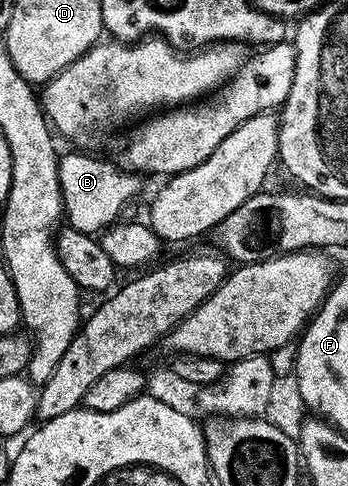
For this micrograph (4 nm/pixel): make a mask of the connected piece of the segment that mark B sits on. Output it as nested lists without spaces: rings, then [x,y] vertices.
[[[63,153],[59,157],[60,192],[65,206],[64,218],[69,229],[91,236],[97,235],[119,221],[121,214],[118,213],[141,192],[143,179],[139,175],[123,170],[115,163],[114,166],[102,158],[93,158],[90,154]]]

